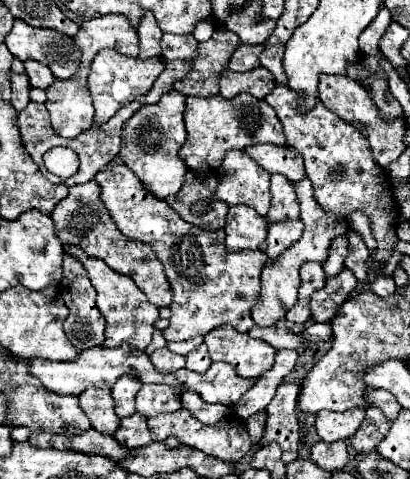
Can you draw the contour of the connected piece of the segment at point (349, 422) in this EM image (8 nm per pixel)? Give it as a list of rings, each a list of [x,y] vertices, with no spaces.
[[[351,408],[345,412],[323,410],[321,414],[317,414],[315,428],[317,428],[319,438],[325,442],[347,440],[349,436],[355,434],[355,430],[363,422],[363,418],[365,418],[365,408]]]

